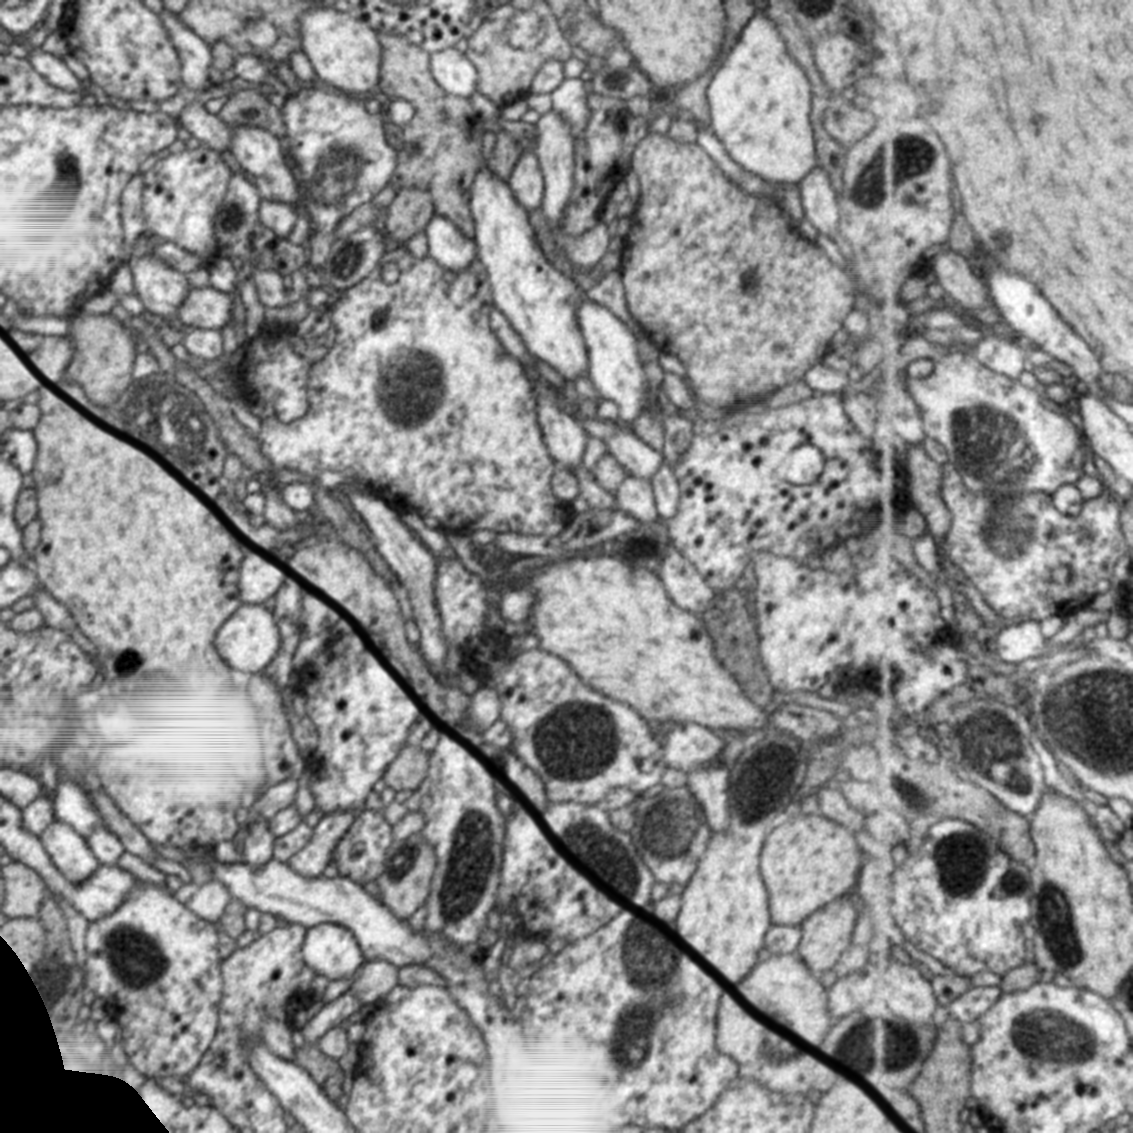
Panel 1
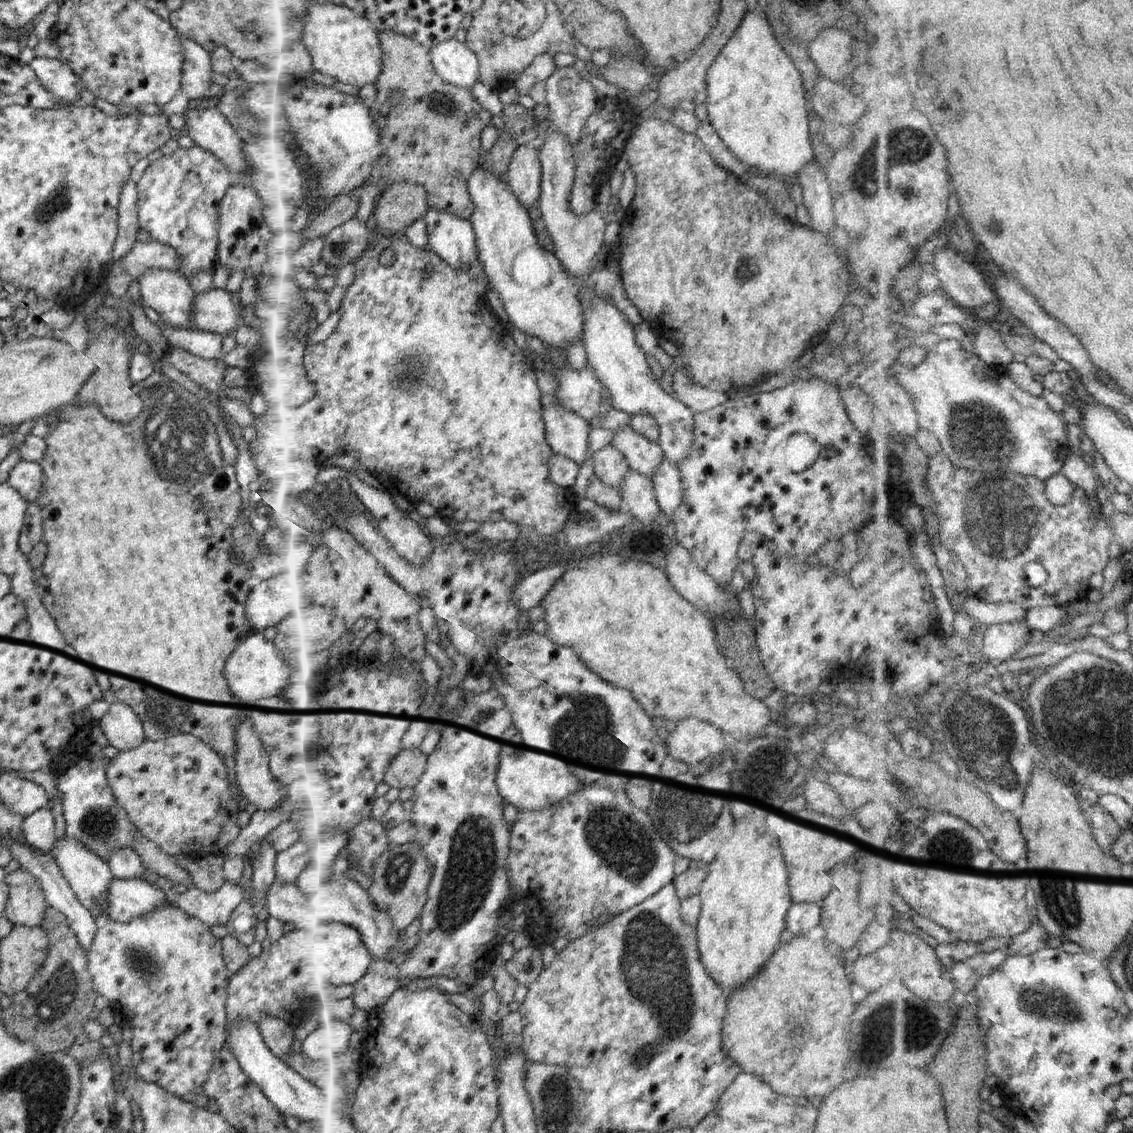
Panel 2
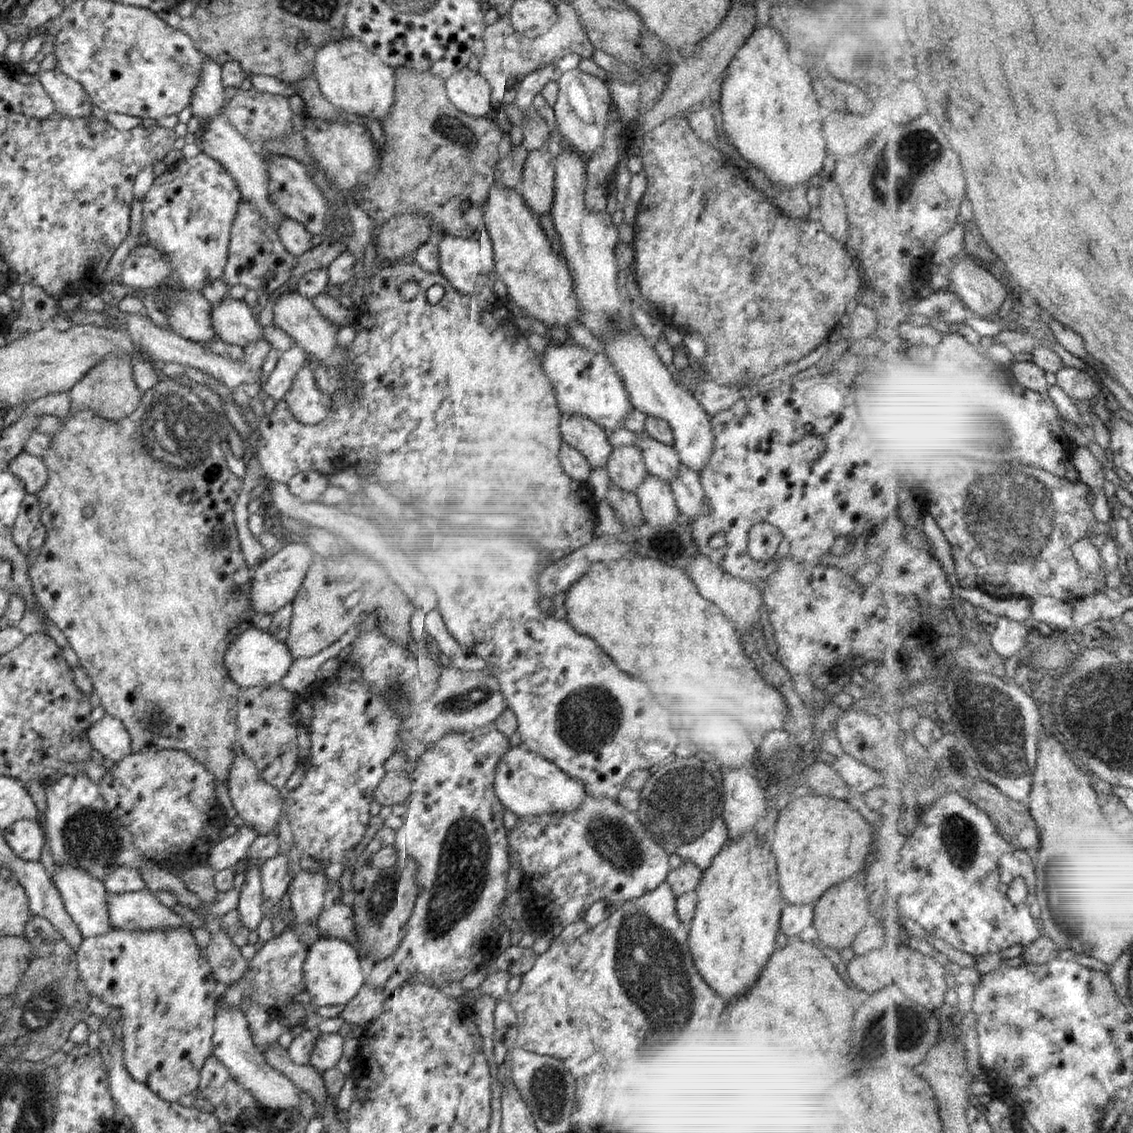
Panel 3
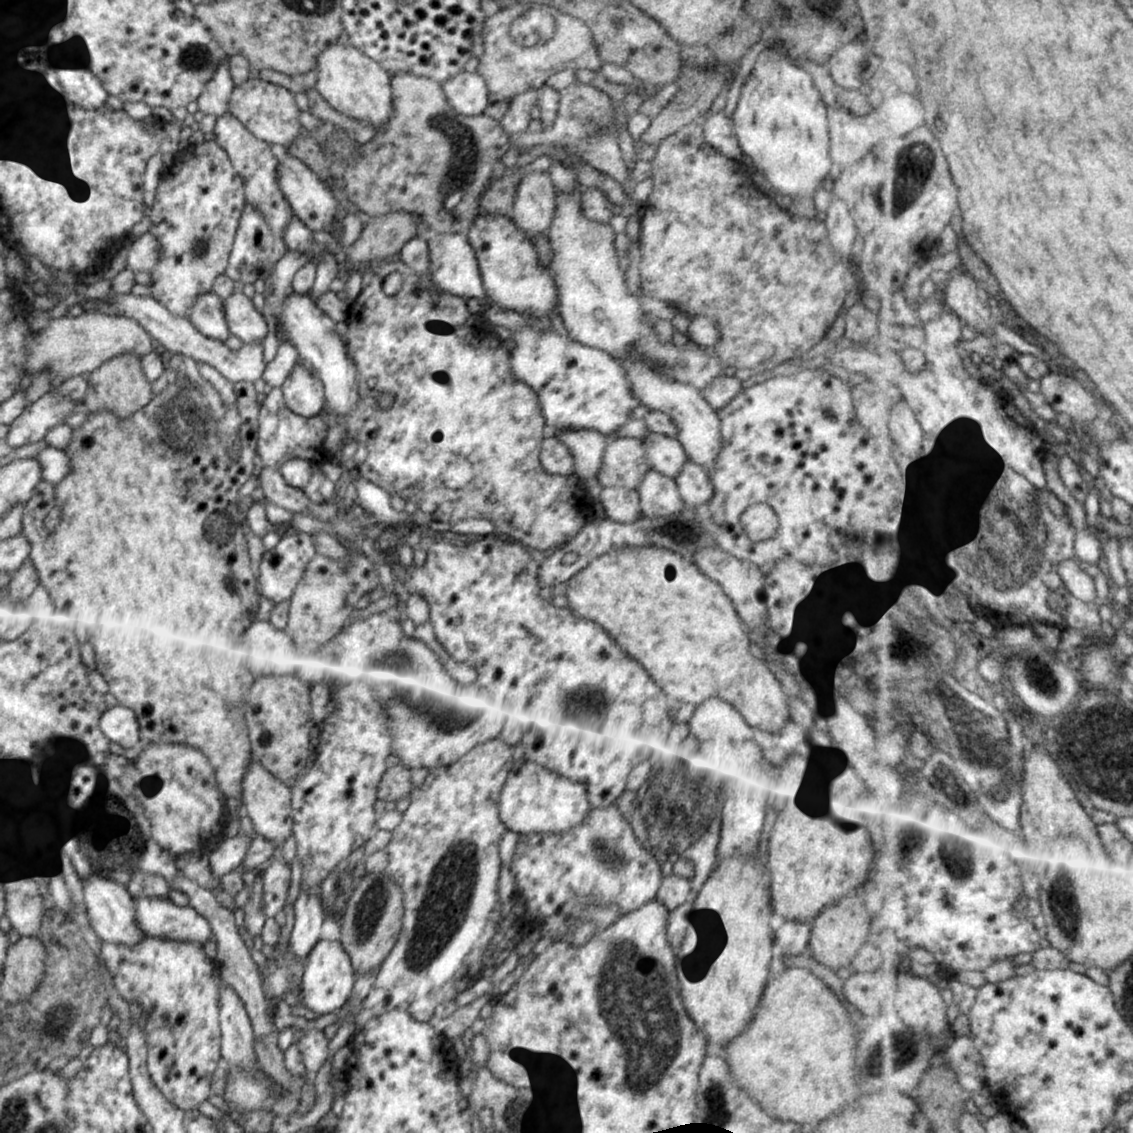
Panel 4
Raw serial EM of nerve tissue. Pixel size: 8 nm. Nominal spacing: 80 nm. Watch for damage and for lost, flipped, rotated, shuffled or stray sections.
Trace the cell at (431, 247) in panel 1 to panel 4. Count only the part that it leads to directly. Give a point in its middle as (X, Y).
(453, 269)

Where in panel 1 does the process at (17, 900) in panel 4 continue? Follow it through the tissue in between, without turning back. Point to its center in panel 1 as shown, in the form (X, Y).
(24, 891)

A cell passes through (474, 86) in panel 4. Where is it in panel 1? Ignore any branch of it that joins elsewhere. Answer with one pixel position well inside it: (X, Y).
(452, 69)

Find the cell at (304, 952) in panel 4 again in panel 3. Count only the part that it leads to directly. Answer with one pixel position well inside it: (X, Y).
(308, 891)

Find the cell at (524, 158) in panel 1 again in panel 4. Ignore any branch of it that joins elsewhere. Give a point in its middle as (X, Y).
(533, 209)

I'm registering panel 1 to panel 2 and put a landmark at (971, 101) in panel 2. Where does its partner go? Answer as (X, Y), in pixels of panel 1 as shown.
(979, 112)

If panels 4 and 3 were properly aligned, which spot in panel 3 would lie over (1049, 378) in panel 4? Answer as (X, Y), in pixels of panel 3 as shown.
(1066, 371)

